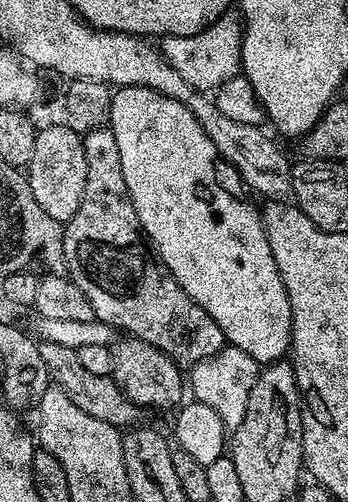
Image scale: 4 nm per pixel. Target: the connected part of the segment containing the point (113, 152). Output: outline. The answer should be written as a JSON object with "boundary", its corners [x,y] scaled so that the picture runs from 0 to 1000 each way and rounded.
{"boundary":[[[313,249],[287,257],[264,257],[236,271],[241,289],[241,321],[253,329],[253,353],[241,361],[241,392],[230,400],[230,416],[201,434],[178,456],[184,488],[184,540],[195,554],[230,576],[241,576],[241,592],[264,600],[270,633],[351,663],[371,663],[388,675],[425,679],[425,687],[448,687],[514,733],[560,731],[575,719],[632,703],[652,689],[644,663],[540,584],[494,552],[494,544],[437,498],[391,432],[391,416],[374,398],[368,369],[356,369],[356,337],[345,337],[345,297],[333,289],[333,273]]]}

